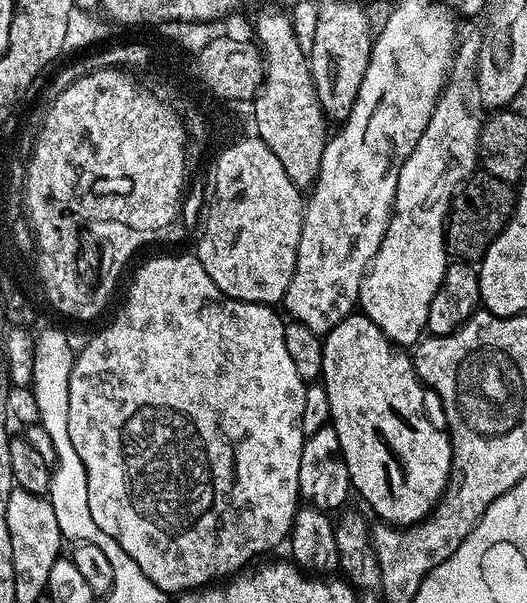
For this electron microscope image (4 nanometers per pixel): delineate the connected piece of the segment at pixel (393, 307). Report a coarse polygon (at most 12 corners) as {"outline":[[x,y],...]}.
{"outline":[[479,33],[459,39],[398,172],[359,309],[400,348],[450,261],[452,195],[478,170]]}

